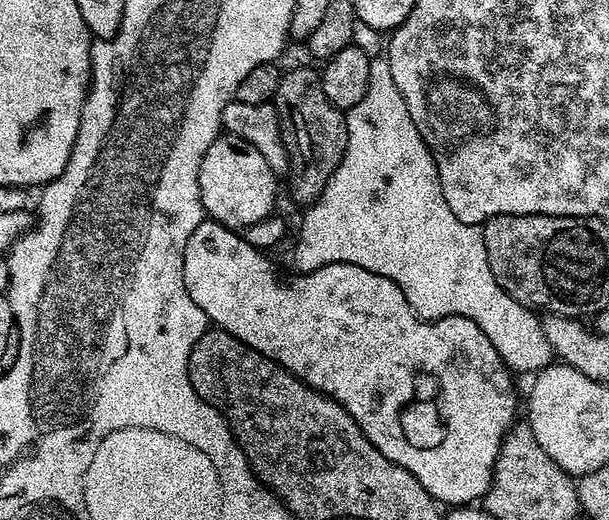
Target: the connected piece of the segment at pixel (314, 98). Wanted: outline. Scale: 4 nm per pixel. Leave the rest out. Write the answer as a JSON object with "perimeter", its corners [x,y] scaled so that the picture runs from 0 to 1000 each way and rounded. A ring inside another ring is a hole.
{"perimeter":[[[486,131],[481,138],[468,137],[460,150],[452,198],[471,229],[473,223],[479,229],[486,244],[486,269],[493,275],[493,292],[499,302],[493,308],[493,331],[478,333],[479,377],[493,396],[504,396],[524,381],[548,327],[555,327],[562,296],[568,296],[571,233],[567,217],[548,206],[542,188],[535,188],[535,173],[529,173],[521,133]]]}

